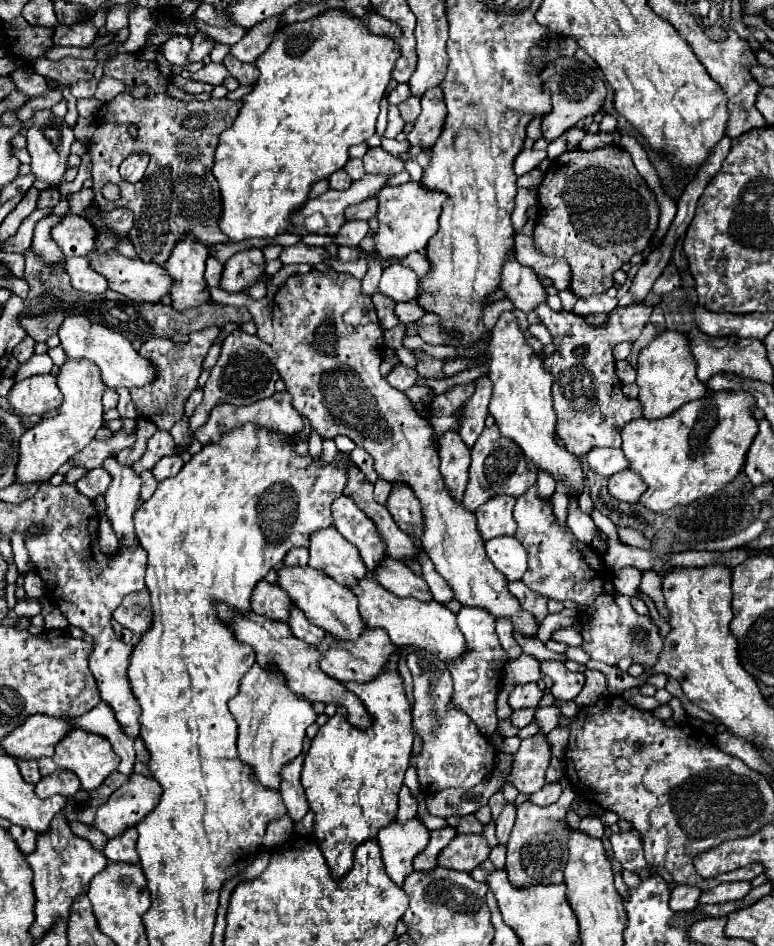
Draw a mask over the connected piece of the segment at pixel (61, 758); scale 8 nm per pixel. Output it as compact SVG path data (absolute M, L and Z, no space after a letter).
M70 730L70 734L66 734L58 742L54 756L40 758L38 766L40 766L42 776L52 774L56 768L72 770L78 774L78 778L82 782L82 790L96 790L118 768L118 756L114 754L114 750L110 748L110 742L104 736L92 734L92 732L82 732L82 730Z

